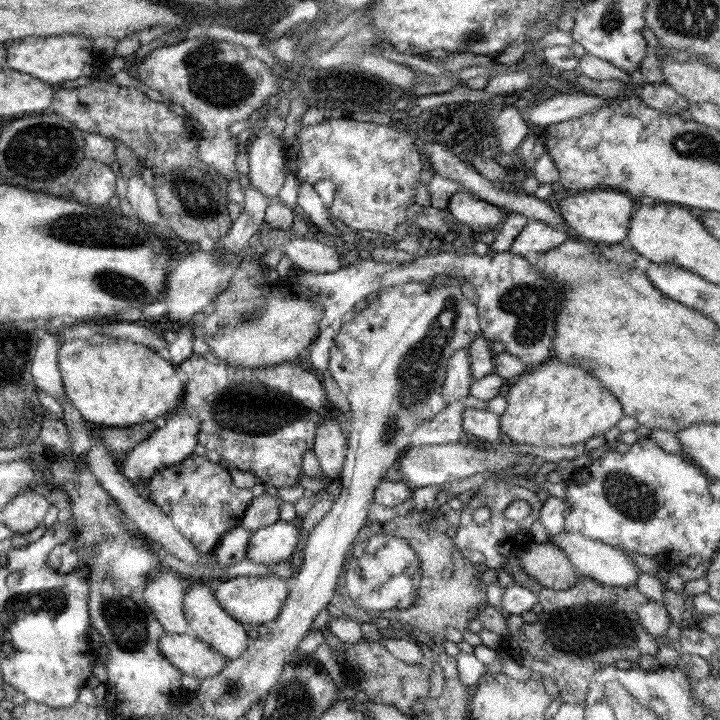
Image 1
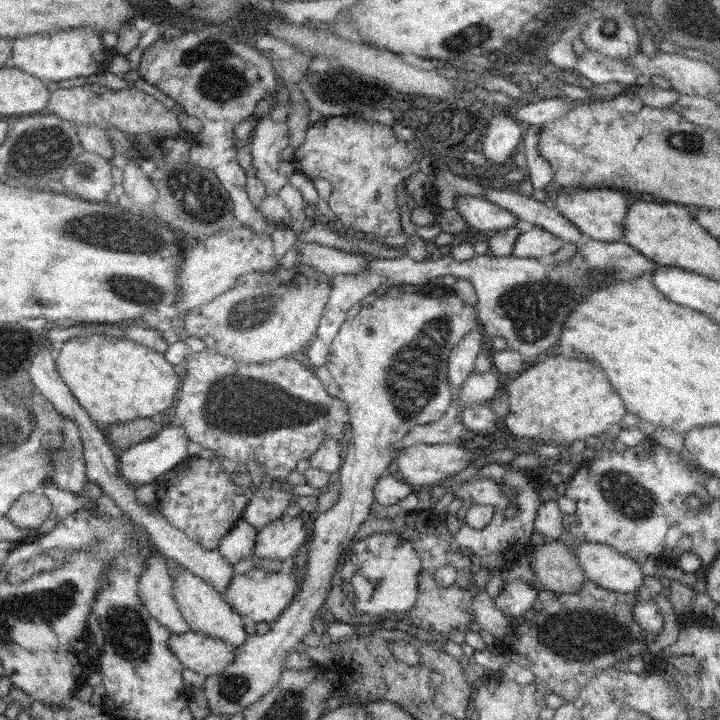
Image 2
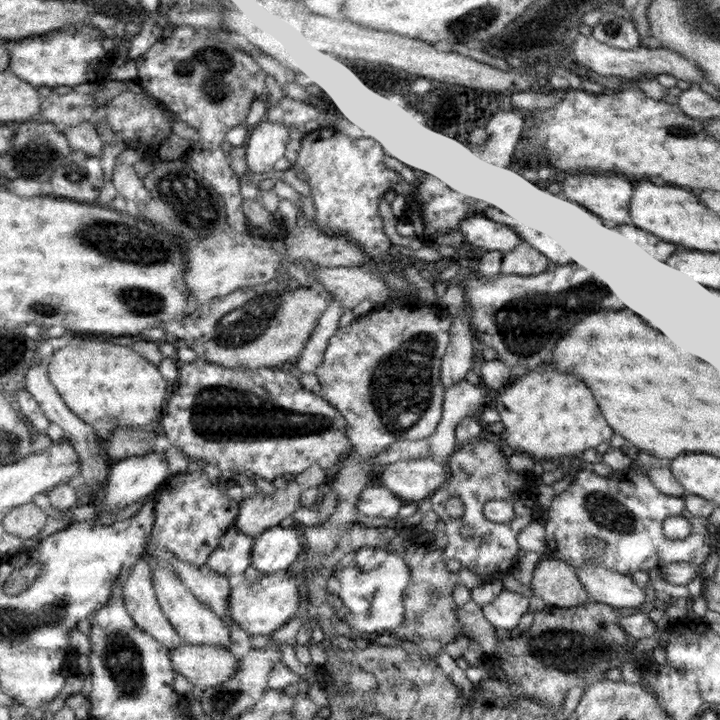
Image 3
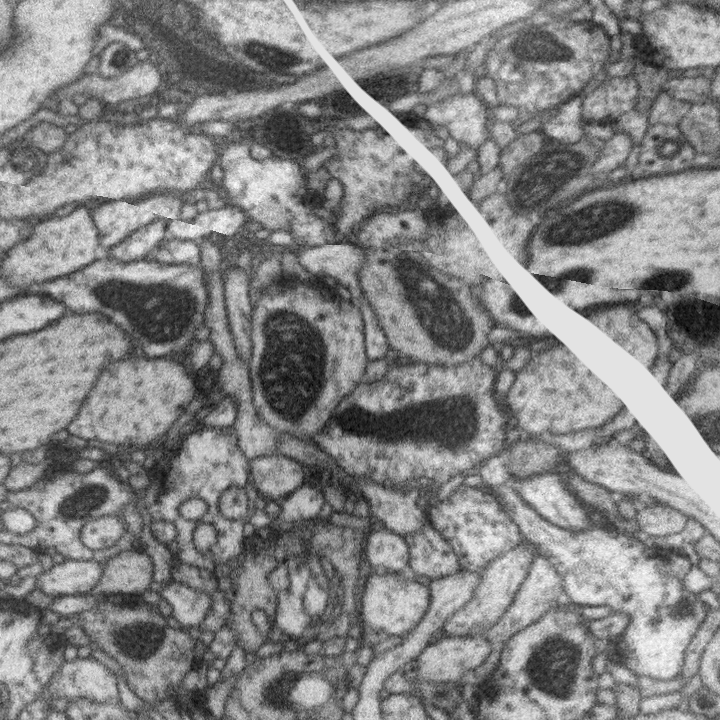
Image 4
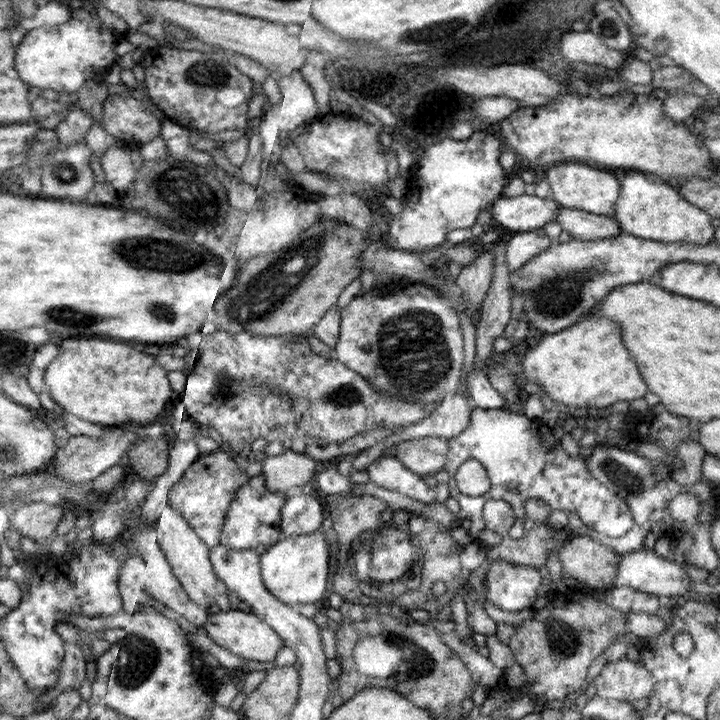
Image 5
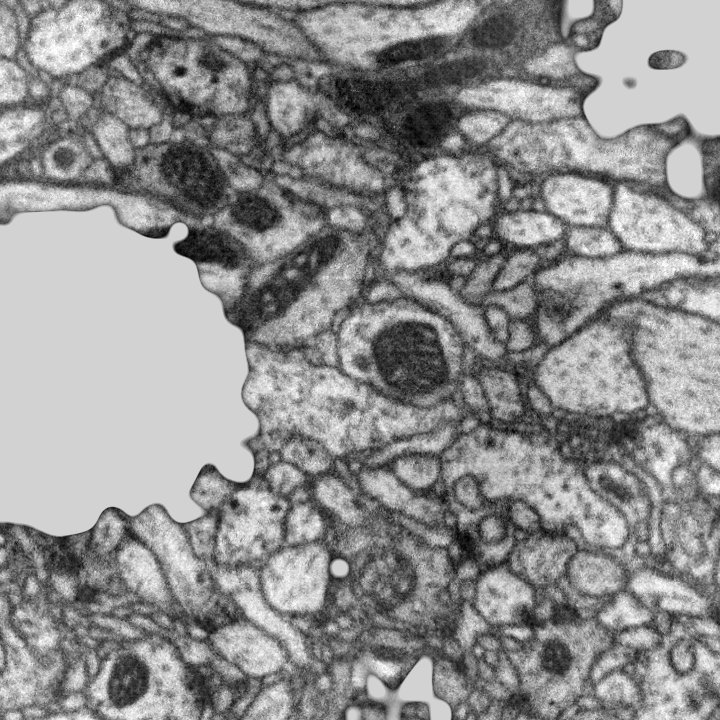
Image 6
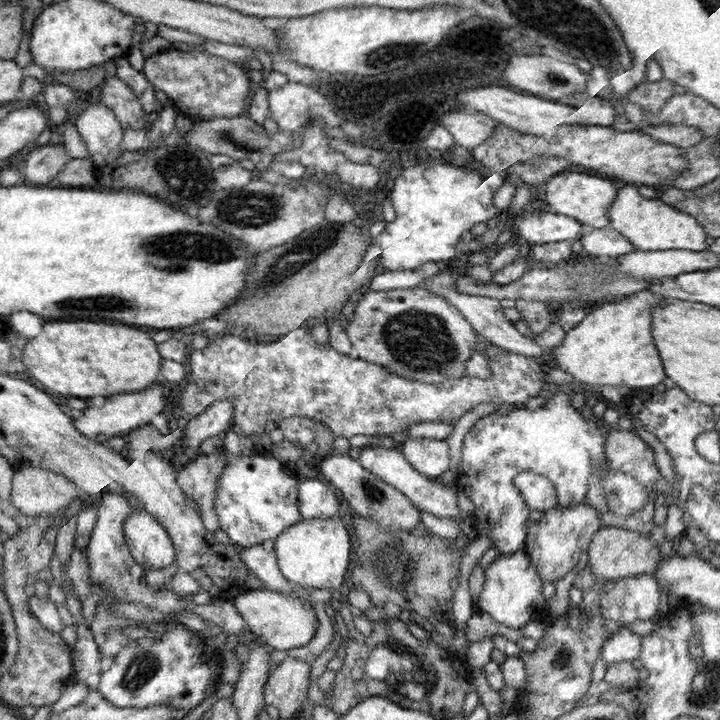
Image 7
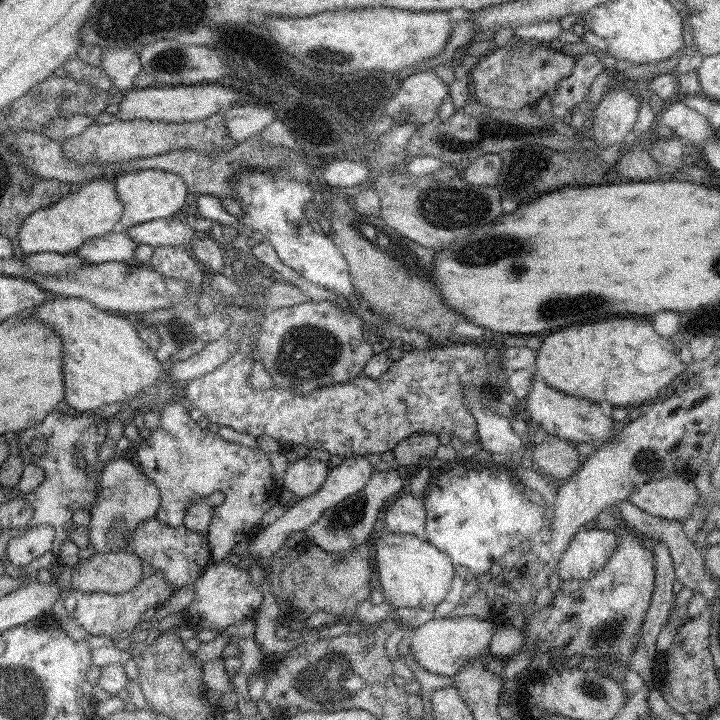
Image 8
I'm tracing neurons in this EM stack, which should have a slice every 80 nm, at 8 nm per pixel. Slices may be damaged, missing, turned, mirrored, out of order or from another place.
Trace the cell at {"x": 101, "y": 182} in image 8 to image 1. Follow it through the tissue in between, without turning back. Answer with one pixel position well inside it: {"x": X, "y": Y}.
{"x": 668, "y": 234}

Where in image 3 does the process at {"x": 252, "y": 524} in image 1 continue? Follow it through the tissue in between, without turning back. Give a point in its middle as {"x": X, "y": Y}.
{"x": 261, "y": 512}

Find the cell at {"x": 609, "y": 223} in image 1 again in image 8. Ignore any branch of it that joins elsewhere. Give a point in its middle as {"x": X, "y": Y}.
{"x": 154, "y": 194}

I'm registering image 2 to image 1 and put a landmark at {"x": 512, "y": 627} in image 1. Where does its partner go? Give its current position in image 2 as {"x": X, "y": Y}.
{"x": 512, "y": 627}

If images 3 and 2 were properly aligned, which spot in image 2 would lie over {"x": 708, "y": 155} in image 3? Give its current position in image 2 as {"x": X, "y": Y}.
{"x": 700, "y": 165}

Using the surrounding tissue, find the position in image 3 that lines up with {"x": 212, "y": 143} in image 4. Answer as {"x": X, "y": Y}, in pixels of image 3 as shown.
{"x": 520, "y": 118}

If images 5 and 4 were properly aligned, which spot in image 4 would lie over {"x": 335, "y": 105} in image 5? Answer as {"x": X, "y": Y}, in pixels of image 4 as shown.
{"x": 406, "y": 112}

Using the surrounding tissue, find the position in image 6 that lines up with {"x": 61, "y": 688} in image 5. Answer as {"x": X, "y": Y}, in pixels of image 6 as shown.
{"x": 65, "y": 675}

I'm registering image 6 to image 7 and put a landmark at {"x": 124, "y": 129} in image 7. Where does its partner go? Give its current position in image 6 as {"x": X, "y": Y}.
{"x": 130, "y": 125}

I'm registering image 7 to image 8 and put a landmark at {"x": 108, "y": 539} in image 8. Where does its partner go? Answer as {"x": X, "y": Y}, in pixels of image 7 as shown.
{"x": 631, "y": 513}

